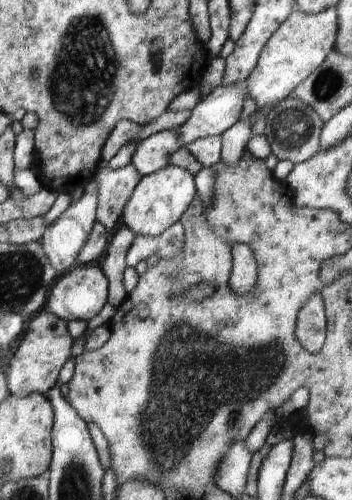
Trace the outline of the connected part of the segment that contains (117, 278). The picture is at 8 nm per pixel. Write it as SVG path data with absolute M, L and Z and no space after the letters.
M121 224L109 235L109 242L98 266L108 278L108 303L117 309L127 298L124 290L126 257L135 235L126 225Z

